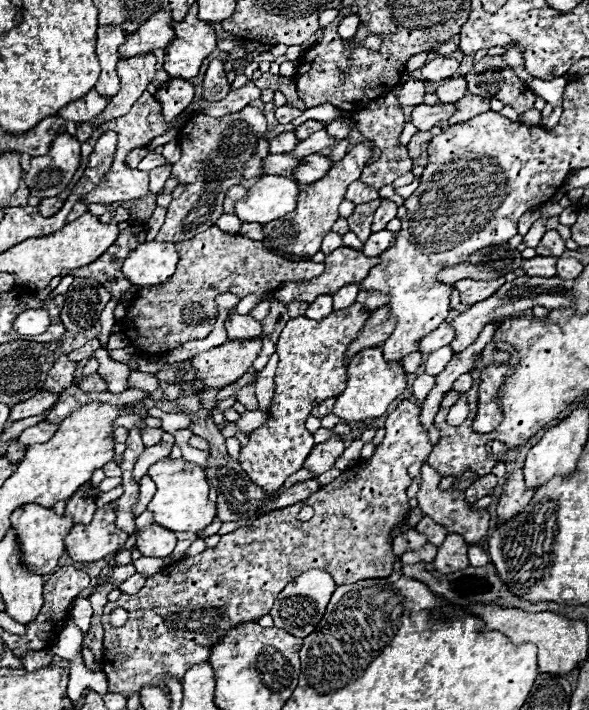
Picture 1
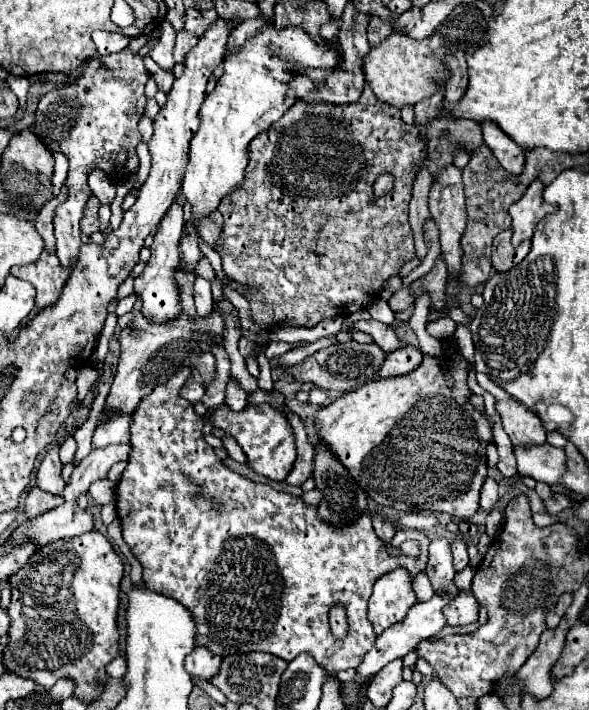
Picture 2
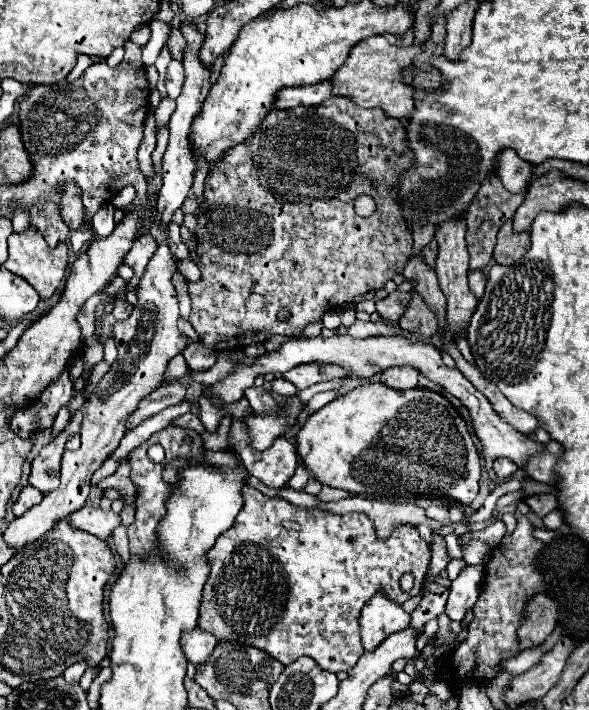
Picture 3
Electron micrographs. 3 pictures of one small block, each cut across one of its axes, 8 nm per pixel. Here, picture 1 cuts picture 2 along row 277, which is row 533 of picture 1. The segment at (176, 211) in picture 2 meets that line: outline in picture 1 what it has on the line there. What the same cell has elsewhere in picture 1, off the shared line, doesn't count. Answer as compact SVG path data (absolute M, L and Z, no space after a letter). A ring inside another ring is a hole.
M150 524L142 530L138 530L136 546L144 556L166 558L172 554L172 550L176 546L176 534L172 534L172 530L168 530L164 526Z

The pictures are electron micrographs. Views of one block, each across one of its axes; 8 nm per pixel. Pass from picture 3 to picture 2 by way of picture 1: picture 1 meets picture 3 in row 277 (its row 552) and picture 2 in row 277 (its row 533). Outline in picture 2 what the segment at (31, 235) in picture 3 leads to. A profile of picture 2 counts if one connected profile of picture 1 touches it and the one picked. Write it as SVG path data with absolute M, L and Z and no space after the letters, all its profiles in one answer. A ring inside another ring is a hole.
M44 252L36 264L16 266L12 268L12 276L30 282L36 288L36 308L48 308L56 304L66 280L70 276L70 268L64 268L54 252Z

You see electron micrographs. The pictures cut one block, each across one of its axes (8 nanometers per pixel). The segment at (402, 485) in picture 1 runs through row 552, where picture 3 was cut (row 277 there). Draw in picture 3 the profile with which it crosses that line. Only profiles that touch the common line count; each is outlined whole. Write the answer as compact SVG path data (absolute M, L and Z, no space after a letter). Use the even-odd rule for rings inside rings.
M328 98L324 104L318 106L298 106L290 110L276 110L268 114L268 120L260 124L260 132L252 136L252 140L244 140L244 144L236 144L236 148L228 148L228 156L220 160L222 164L216 164L212 172L208 172L208 178L204 182L204 200L196 212L198 224L196 224L196 238L198 248L196 254L200 258L200 272L202 278L198 282L188 282L188 294L192 298L192 312L190 312L190 324L194 326L200 342L214 352L226 352L226 350L240 350L252 342L264 342L266 338L274 334L282 336L298 336L302 330L314 322L320 320L324 312L338 308L346 304L348 300L362 296L370 290L384 288L388 280L394 278L394 274L400 274L408 262L408 254L412 250L412 234L406 230L406 224L400 216L400 206L396 202L396 178L400 172L404 172L408 166L412 166L412 152L408 150L406 132L400 120L392 120L384 116L382 110L376 108L360 108L354 102L346 98ZM360 194L368 194L376 202L376 210L368 218L360 218L354 212L354 200ZM286 308L290 312L290 318L280 322L276 318L278 310Z

